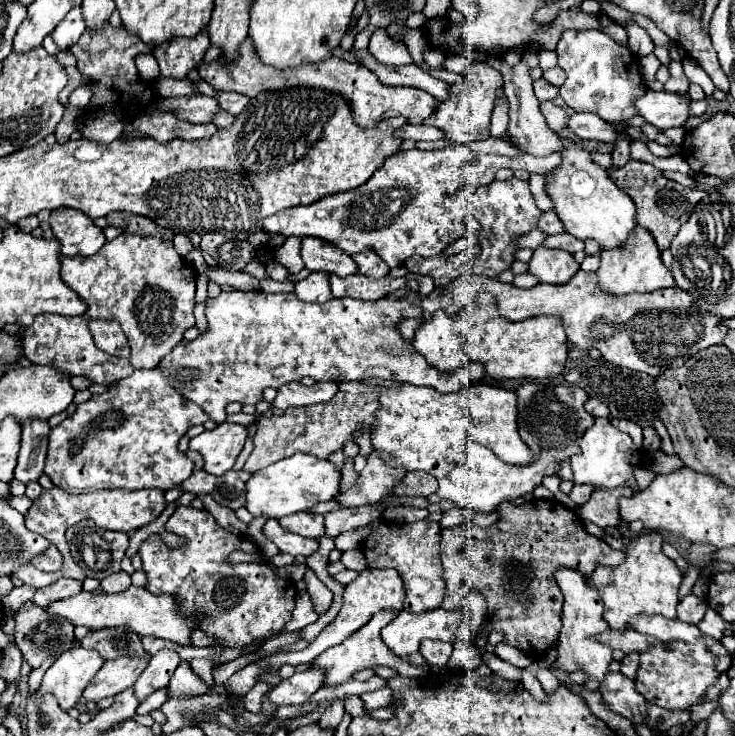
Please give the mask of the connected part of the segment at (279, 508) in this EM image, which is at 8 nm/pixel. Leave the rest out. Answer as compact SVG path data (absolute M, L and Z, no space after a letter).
M296 454L284 460L278 460L276 464L270 464L268 468L254 472L250 482L246 484L248 490L248 512L252 516L268 514L270 518L282 518L290 516L302 510L312 508L318 502L332 500L340 490L340 470L330 460L320 460L310 454Z

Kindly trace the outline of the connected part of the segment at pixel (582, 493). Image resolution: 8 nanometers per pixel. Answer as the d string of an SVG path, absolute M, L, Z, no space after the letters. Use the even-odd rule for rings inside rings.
M582 484L582 486L574 486L572 488L572 492L570 492L570 500L574 502L574 504L584 504L588 498L590 498L590 494L594 492L594 486L590 486L590 484Z

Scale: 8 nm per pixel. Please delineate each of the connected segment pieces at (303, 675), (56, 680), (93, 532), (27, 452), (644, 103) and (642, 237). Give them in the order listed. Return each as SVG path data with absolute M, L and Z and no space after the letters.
M308 666L304 672L296 672L294 676L282 680L274 690L268 692L266 698L270 698L276 706L282 704L304 704L308 698L322 688L326 670Z
M72 646L66 650L44 674L42 686L34 698L42 698L46 692L54 694L62 710L76 706L88 682L102 668L104 660L98 650L88 650L84 646Z
M80 520L78 524L70 526L66 532L66 540L70 544L70 552L74 560L84 568L86 576L90 578L106 578L106 574L114 574L120 570L120 560L128 548L128 534L126 532L110 532L102 530L94 524L94 520Z
M26 420L22 424L22 448L18 454L16 480L22 484L36 482L44 474L44 456L50 426L46 420Z
M648 90L642 98L636 100L634 106L638 114L642 114L648 122L652 122L660 130L666 130L674 126L684 126L689 117L690 100L678 94Z
M634 226L634 234L626 240L624 246L616 250L602 250L602 264L598 268L598 282L602 290L610 294L630 294L630 292L654 292L660 288L674 286L672 272L662 264L660 248L656 246L652 234L642 226Z

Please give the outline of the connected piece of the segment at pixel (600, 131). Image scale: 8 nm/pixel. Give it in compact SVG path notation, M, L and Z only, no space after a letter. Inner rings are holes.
M590 112L572 114L568 122L568 130L582 140L596 140L596 142L608 142L608 144L616 144L620 140L620 134L616 132L616 128L612 128L612 124L604 122L602 118Z

